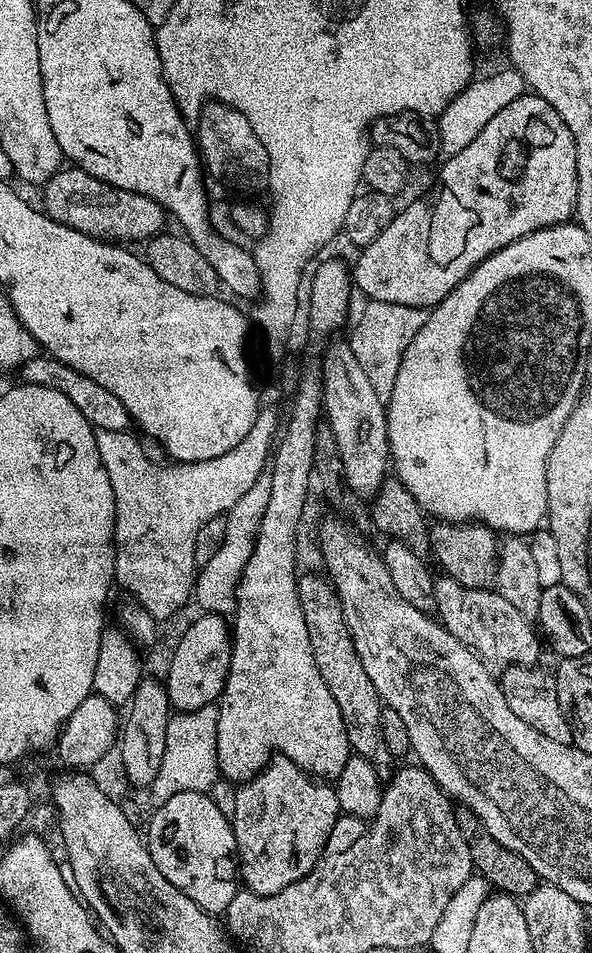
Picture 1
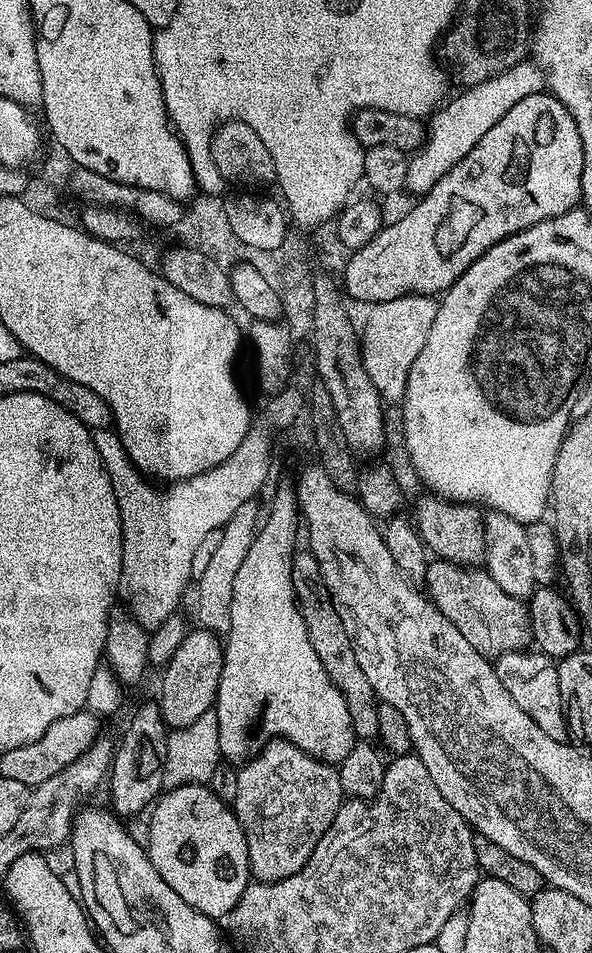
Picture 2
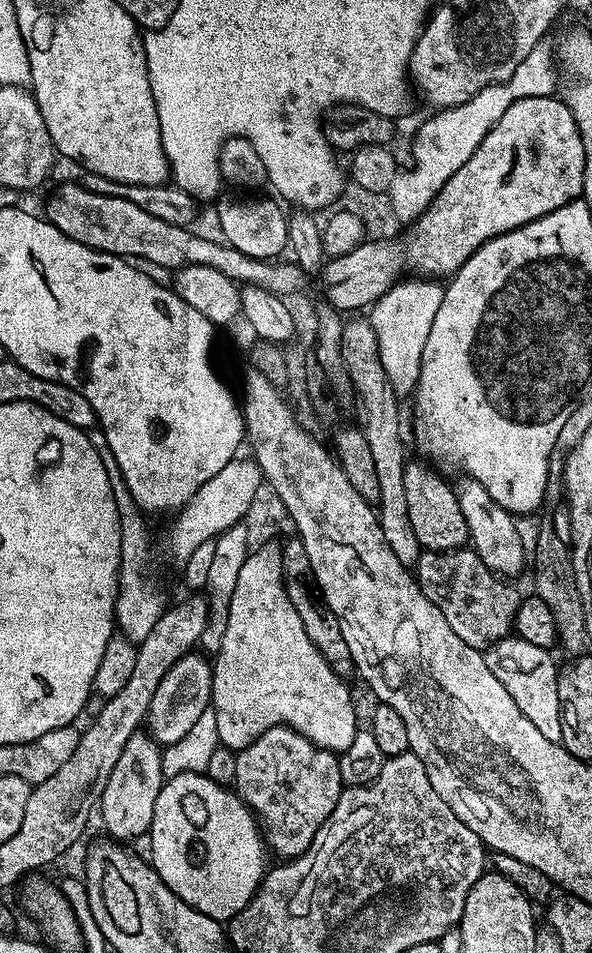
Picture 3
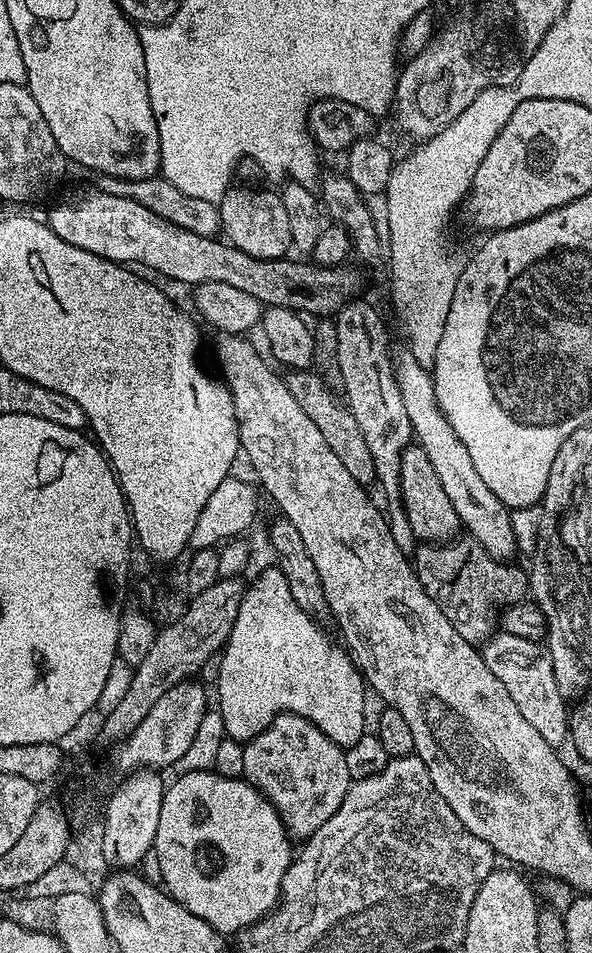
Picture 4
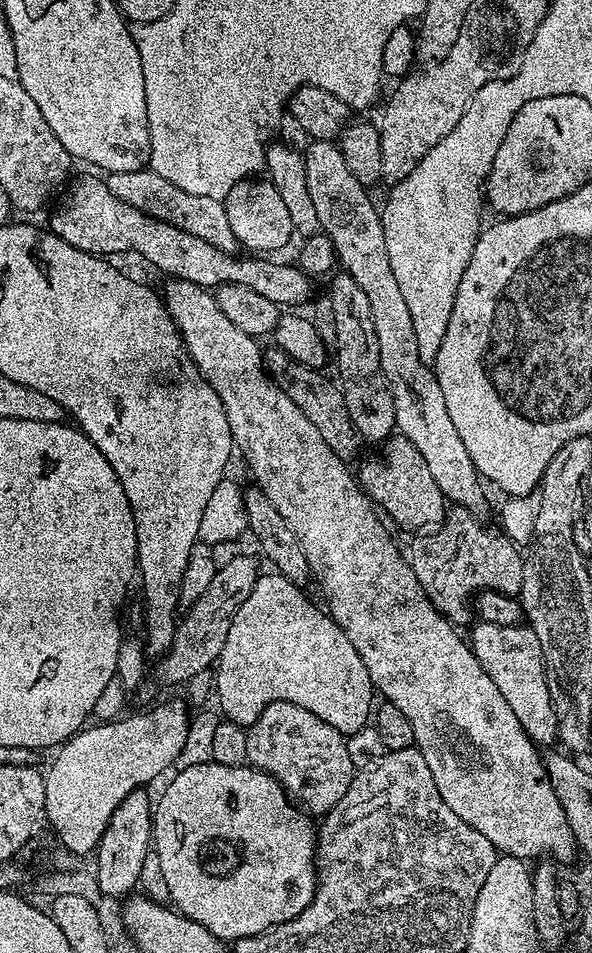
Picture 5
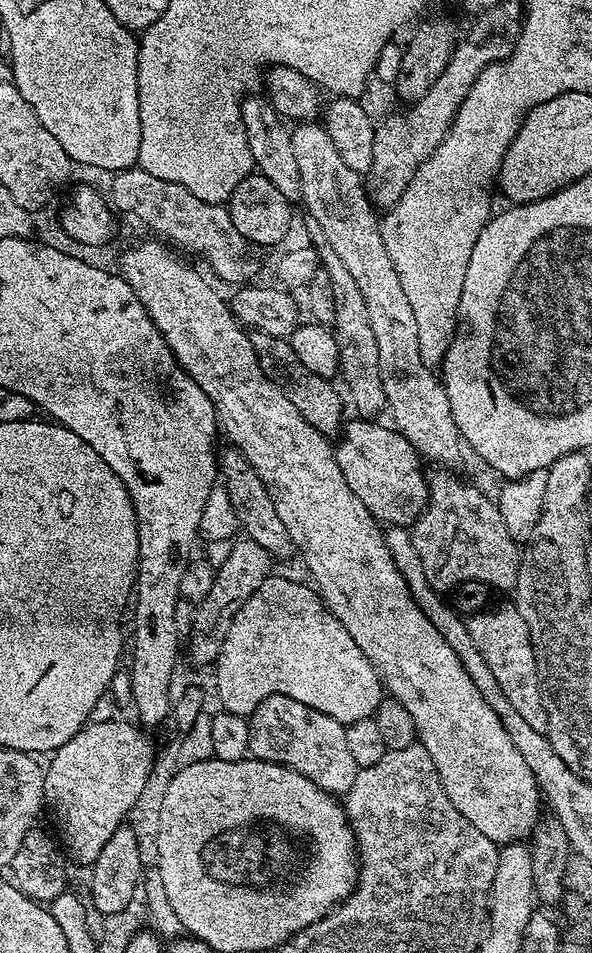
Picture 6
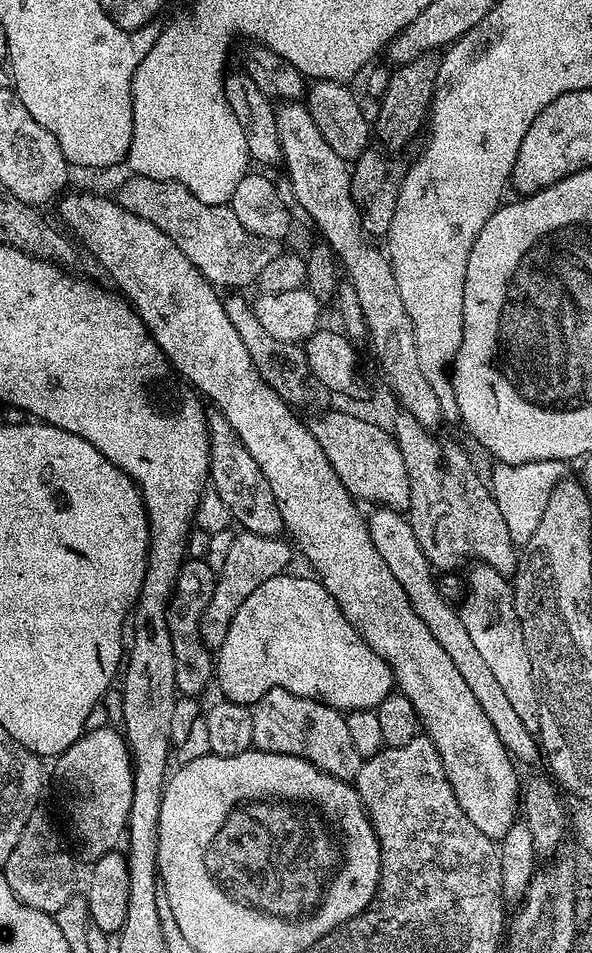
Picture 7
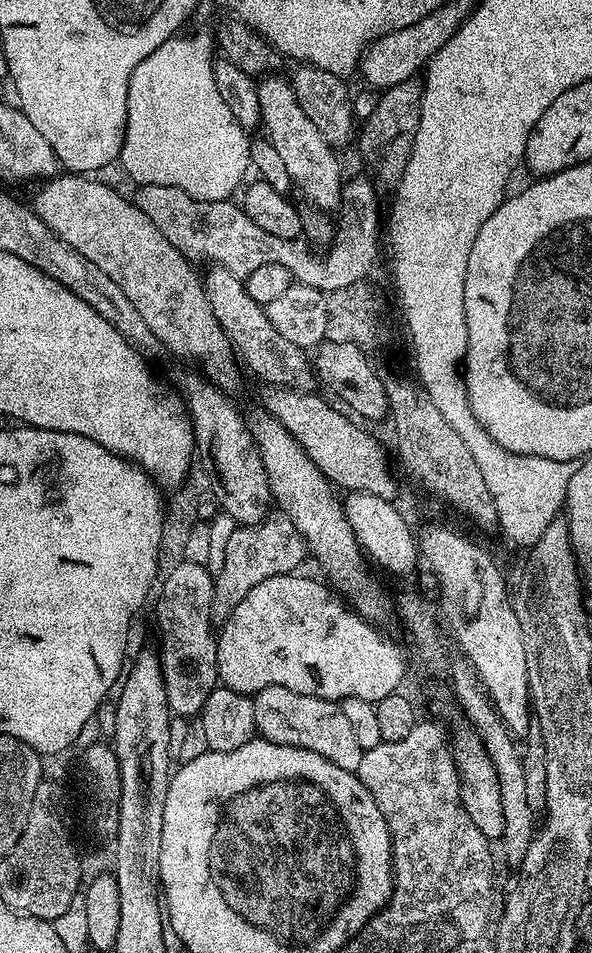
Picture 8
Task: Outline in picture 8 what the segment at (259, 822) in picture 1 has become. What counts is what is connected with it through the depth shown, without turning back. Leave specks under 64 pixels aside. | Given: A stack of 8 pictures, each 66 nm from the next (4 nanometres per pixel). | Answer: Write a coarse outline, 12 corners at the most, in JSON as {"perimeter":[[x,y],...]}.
{"perimeter":[[255,693],[263,739],[356,773],[366,751],[337,701]]}

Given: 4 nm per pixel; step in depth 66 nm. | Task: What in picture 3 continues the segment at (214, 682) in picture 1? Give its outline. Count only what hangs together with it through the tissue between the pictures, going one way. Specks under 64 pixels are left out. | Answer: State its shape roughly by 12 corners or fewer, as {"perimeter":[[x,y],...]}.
{"perimeter":[[193,650],[158,682],[146,721],[157,744],[186,738],[212,702]]}

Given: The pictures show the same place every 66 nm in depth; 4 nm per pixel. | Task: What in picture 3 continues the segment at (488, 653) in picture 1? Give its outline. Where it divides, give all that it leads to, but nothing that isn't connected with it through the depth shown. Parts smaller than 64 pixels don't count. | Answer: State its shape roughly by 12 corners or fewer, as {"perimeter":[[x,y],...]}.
{"perimeter":[[471,547],[421,551],[414,575],[462,642],[513,631],[522,592]]}

